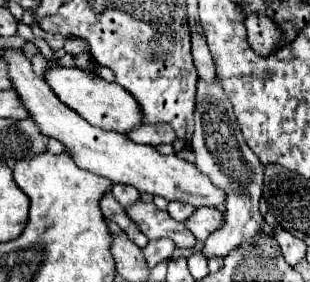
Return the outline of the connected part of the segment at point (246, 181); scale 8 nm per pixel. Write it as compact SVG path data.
M198 79L198 89L196 89L196 109L194 109L194 135L192 135L192 151L196 153L196 167L206 173L210 177L210 181L214 185L218 185L220 189L226 191L226 211L224 211L224 225L216 231L210 233L210 237L206 239L206 247L204 247L204 255L218 255L218 257L226 257L228 251L232 251L234 247L242 245L242 243L250 243L256 237L262 235L260 225L264 223L262 213L258 209L258 201L262 197L262 179L264 179L264 165L254 157L252 149L246 145L240 127L236 123L236 115L232 111L232 105L228 101L228 97L224 95L224 89L218 81L214 83L206 83L202 79Z

